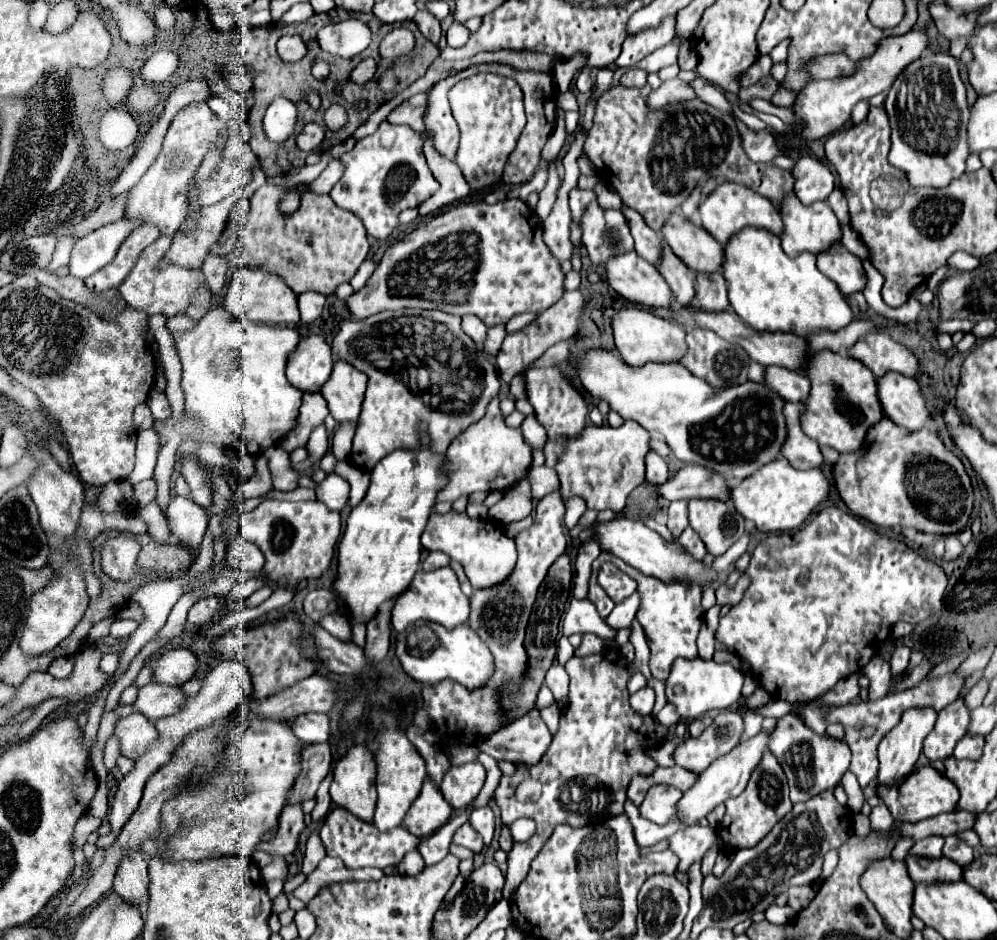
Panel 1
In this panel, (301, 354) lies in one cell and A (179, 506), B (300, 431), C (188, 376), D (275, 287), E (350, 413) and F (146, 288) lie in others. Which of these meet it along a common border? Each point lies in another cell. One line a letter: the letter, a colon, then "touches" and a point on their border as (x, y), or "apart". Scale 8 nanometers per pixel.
A: apart
B: touches (311, 392)
C: touches (286, 366)
D: apart
E: touches (329, 376)
F: apart

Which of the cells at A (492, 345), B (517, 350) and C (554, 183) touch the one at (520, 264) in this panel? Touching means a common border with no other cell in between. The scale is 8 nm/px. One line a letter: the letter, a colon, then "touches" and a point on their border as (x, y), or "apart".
A: touches (497, 325)
B: touches (552, 304)
C: touches (537, 214)

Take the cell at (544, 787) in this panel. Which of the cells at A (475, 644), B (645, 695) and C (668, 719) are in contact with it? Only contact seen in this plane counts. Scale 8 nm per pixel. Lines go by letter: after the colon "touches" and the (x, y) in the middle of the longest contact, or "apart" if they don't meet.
A: apart
B: touches (634, 710)
C: touches (659, 723)

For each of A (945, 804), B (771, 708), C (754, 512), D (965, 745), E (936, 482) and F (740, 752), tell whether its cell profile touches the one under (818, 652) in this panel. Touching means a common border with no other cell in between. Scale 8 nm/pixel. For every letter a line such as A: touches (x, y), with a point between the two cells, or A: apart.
A: apart
B: touches (783, 700)
C: touches (796, 528)
D: apart
E: touches (860, 517)
F: apart

